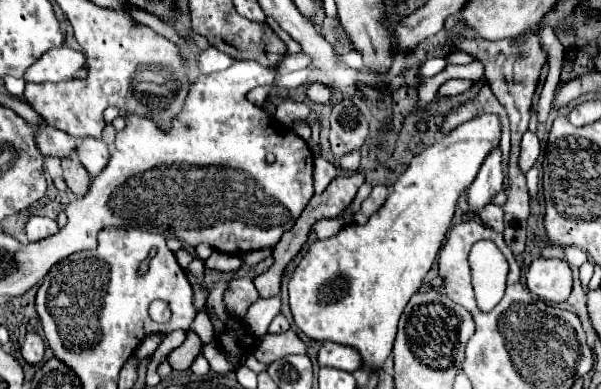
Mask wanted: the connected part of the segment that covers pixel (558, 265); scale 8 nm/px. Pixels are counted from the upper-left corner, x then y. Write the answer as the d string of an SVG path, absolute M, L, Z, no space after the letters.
M533 259L525 283L531 293L547 303L563 303L573 289L573 271L565 259Z

